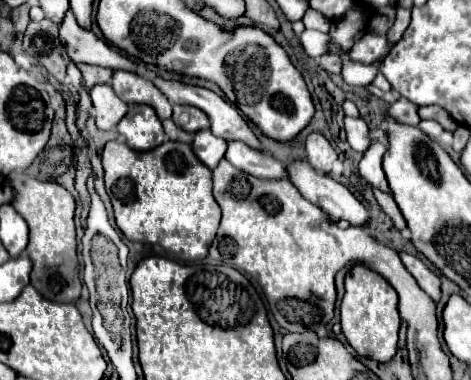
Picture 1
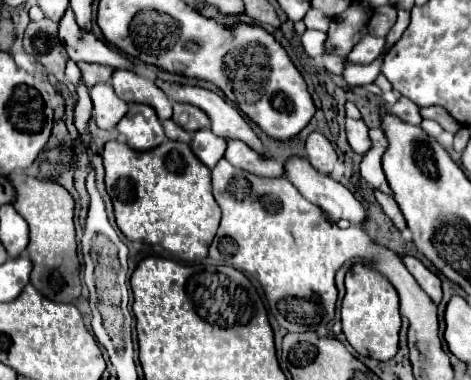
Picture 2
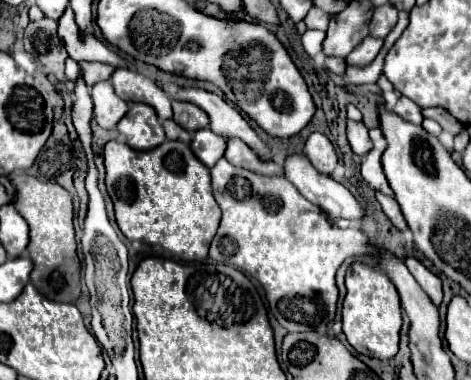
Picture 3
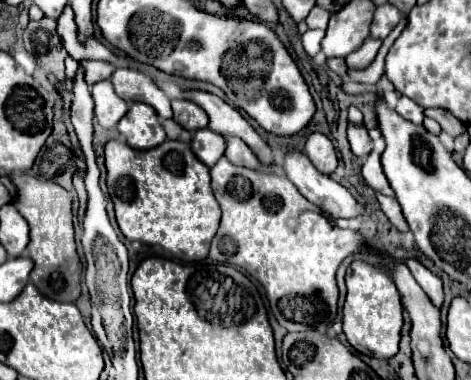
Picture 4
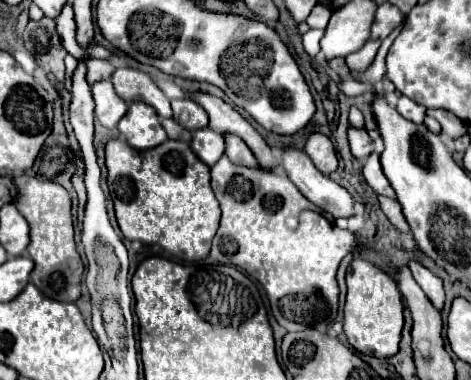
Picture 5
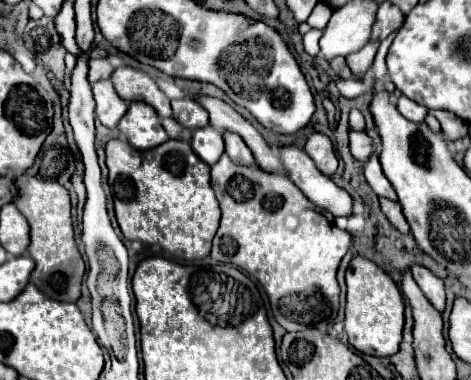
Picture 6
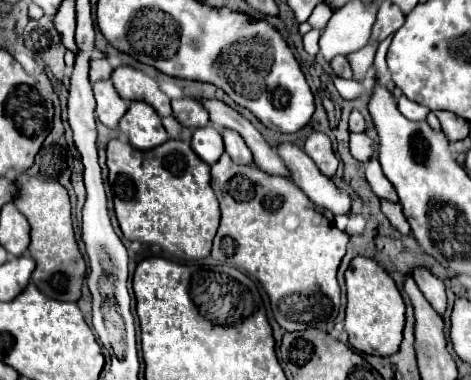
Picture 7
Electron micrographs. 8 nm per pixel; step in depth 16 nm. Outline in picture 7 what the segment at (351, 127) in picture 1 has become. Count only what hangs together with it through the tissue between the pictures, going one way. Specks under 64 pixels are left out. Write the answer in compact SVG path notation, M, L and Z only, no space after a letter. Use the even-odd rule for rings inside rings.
M352 132L350 134L350 152L356 160L368 162L368 158L374 156L374 152L376 152L374 140L370 140L366 136L366 132Z

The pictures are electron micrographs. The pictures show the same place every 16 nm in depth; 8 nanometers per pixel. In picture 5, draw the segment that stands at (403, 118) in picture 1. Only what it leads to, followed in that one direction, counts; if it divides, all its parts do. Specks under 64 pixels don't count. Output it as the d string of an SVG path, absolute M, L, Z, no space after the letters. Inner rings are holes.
M400 96L400 100L398 100L398 104L396 104L396 110L406 118L406 120L410 120L410 122L414 122L414 124L422 124L422 120L424 120L424 112L426 112L426 108L424 106L420 106L420 104L416 104L414 100L410 100L410 98L406 98L406 96Z

